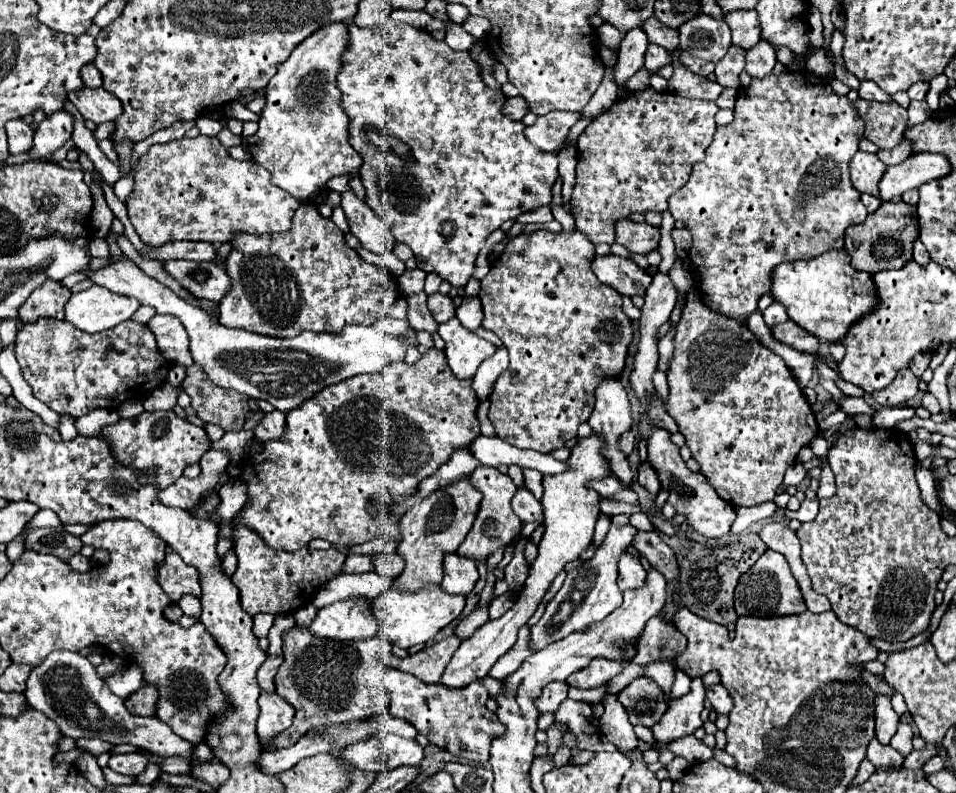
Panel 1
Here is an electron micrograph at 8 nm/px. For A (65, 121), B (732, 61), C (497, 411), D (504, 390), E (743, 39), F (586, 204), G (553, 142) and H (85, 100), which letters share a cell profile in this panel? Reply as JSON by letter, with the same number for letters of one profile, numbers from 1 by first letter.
{"A":1,"B":2,"C":3,"D":3,"E":4,"F":5,"G":6,"H":7}

